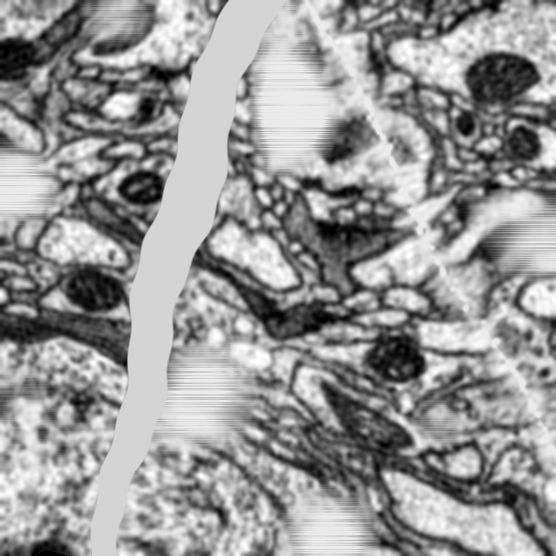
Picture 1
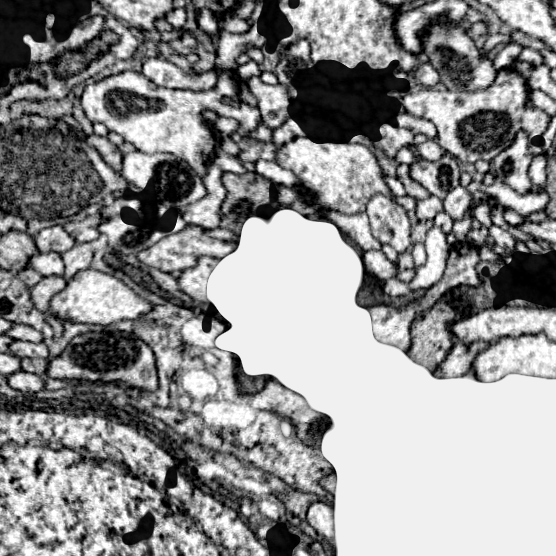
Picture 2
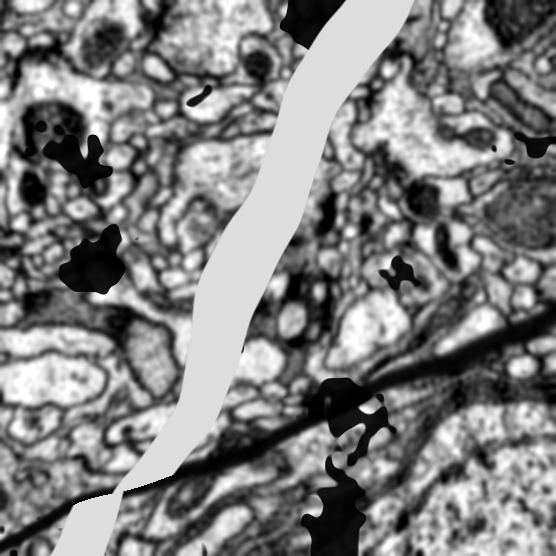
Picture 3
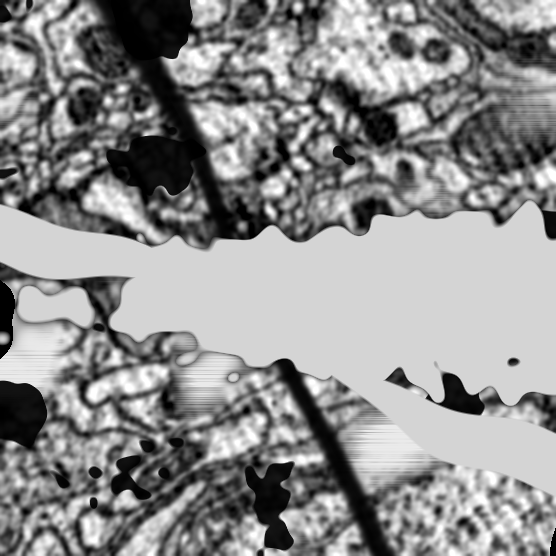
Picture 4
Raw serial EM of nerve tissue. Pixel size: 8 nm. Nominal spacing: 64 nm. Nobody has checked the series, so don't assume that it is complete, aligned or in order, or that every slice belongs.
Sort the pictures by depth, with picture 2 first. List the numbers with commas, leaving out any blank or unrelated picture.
2, 3, 4, 1

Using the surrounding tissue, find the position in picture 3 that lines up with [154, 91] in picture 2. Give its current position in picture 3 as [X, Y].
[451, 122]

